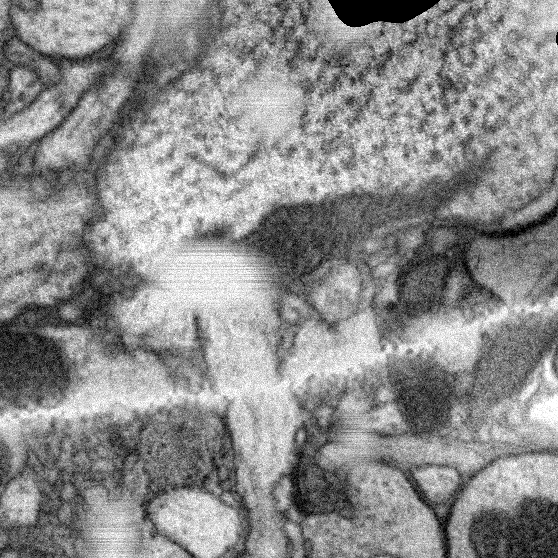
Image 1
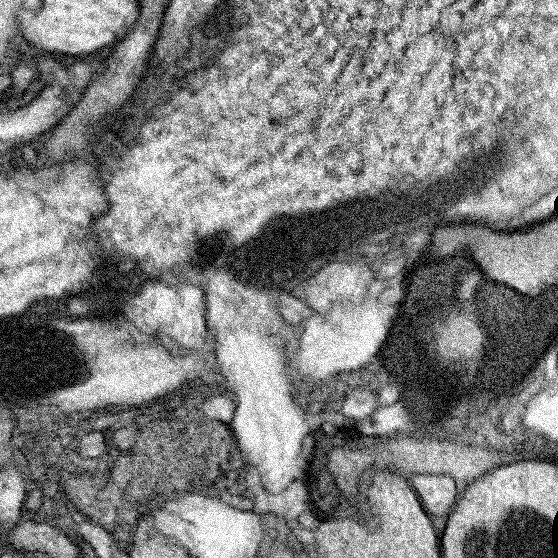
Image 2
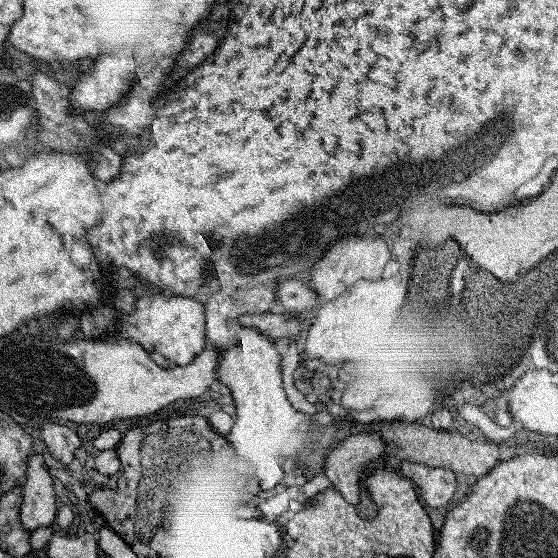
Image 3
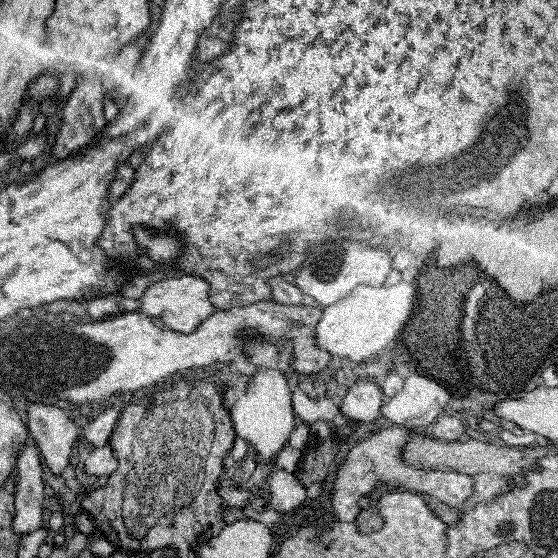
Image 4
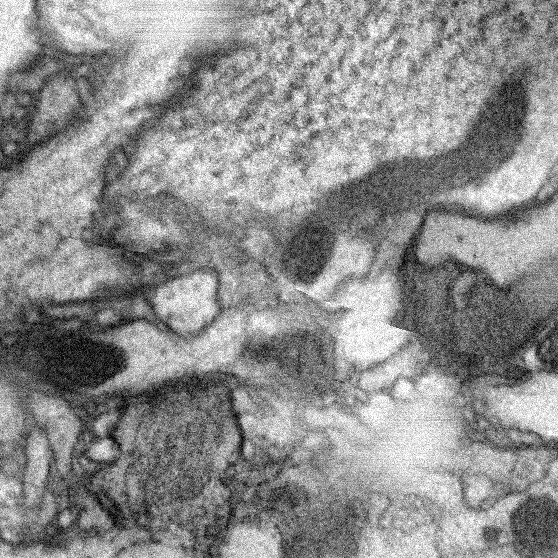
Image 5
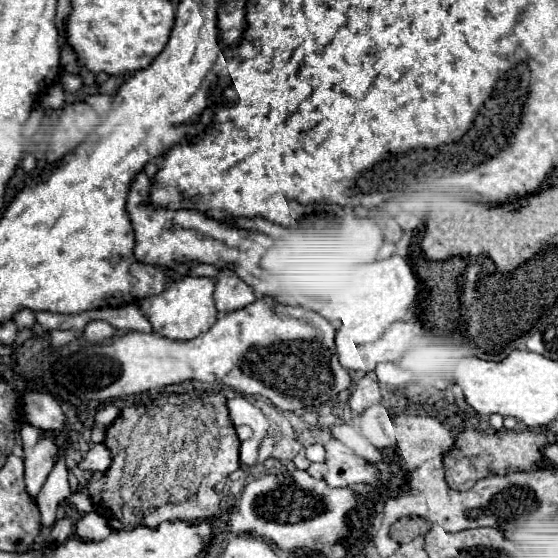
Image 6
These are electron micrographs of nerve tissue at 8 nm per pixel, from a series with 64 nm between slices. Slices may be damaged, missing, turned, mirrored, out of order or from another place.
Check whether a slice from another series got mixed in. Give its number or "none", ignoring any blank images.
none

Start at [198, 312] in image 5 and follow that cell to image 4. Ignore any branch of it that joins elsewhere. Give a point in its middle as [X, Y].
[180, 303]

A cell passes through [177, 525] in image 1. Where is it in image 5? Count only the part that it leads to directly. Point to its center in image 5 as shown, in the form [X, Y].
[252, 555]

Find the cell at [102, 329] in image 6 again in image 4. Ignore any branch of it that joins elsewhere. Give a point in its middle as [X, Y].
[103, 308]

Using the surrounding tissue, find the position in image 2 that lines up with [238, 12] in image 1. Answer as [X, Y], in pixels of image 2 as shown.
[249, 12]

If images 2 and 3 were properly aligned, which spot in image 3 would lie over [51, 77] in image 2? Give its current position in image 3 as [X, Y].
[32, 83]

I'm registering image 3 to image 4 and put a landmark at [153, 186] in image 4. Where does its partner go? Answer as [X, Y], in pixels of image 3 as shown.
[150, 180]

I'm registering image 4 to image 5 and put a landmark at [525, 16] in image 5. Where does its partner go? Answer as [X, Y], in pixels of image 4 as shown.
[525, 17]

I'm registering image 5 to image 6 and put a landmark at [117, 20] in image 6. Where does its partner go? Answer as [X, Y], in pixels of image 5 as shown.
[97, 3]

